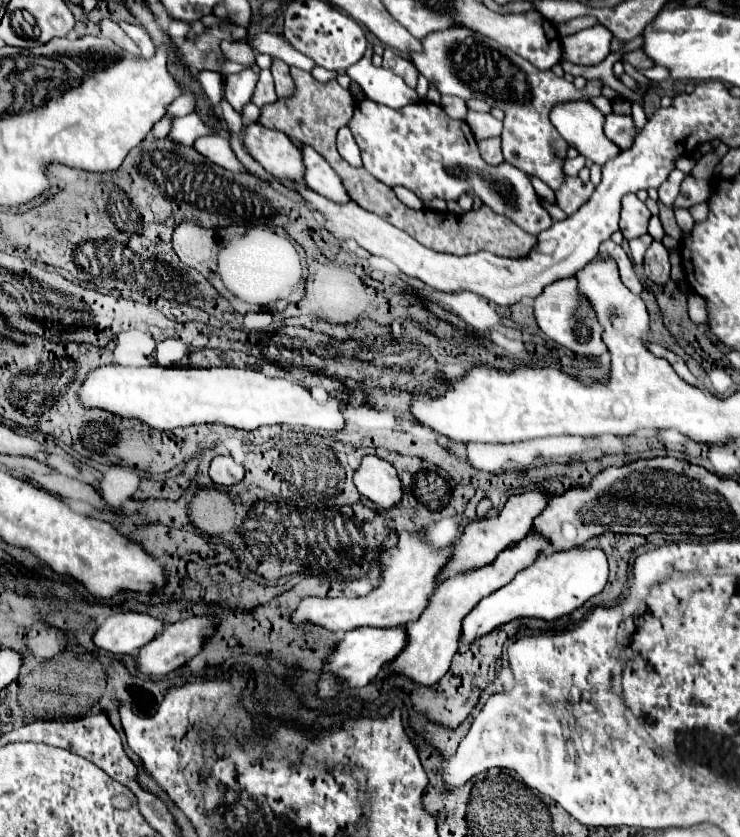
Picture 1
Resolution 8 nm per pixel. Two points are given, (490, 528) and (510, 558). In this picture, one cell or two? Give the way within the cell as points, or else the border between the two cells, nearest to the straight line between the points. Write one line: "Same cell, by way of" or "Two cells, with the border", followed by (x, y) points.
Two cells, with the border (455, 574), (494, 562), (495, 557), (501, 554), (502, 550), (505, 550), (508, 546), (513, 546), (516, 542), (520, 542), (533, 529)

